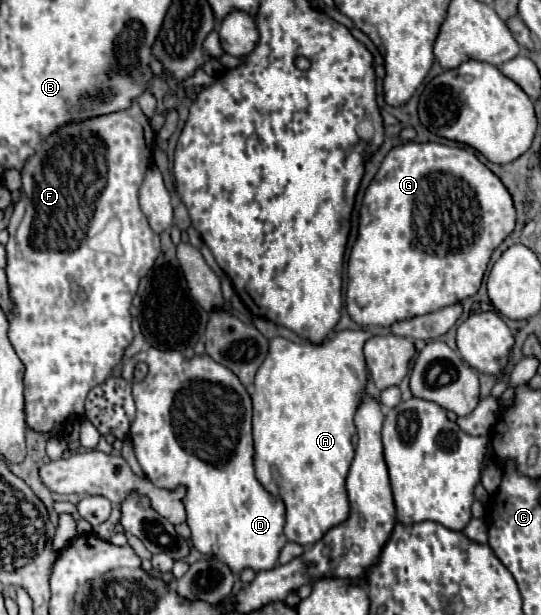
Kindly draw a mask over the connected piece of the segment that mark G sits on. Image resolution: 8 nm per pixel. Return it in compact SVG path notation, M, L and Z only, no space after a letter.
M406 142L388 152L384 158L378 174L374 176L372 184L366 190L364 204L360 210L360 230L358 230L358 240L352 248L350 260L348 260L348 286L346 286L346 310L350 318L360 324L360 326L390 326L398 320L408 320L414 316L422 316L426 312L436 312L438 308L446 308L452 304L458 304L470 296L474 296L482 284L482 276L486 272L486 266L490 262L492 250L514 230L514 220L516 220L516 210L512 206L512 198L504 184L494 176L472 152L458 148L458 146L446 146L446 144L436 144L436 142Z

